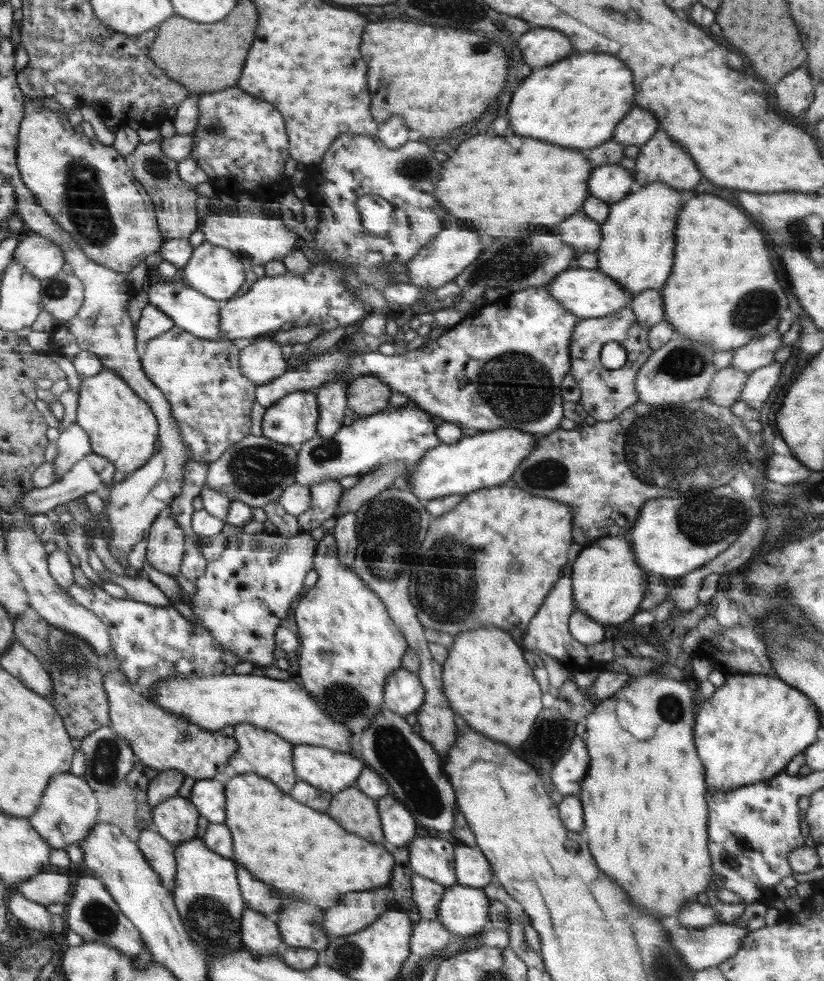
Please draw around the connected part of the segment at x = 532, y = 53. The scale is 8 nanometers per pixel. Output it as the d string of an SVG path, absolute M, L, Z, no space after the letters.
M550 28L526 32L518 40L518 48L520 48L522 60L532 68L554 64L572 52L570 40L562 32L556 32Z

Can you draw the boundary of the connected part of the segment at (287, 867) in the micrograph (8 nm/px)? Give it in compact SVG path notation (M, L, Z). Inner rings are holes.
M256 774L236 775L228 780L227 784L227 806L226 820L223 822L231 829L231 836L236 844L236 854L232 856L238 864L242 864L254 878L272 884L276 890L292 896L294 900L308 900L308 898L328 898L328 900L308 900L310 904L320 904L322 908L332 908L336 906L334 900L338 900L346 892L360 892L360 890L372 890L372 888L382 888L389 886L394 868L393 856L384 848L382 844L370 846L370 840L362 840L355 833L350 833L345 828L340 828L340 824L328 814L320 814L312 810L309 806L297 801L289 793L282 792L266 777ZM344 846L346 846L346 856L356 856L356 860L362 860L364 848L368 846L370 850L378 850L376 856L380 862L378 866L360 866L360 864L346 864L344 866Z

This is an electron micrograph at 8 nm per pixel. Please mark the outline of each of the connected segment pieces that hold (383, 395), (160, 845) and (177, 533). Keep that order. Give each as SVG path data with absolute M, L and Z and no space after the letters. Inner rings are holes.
M364 375L346 385L348 408L358 416L371 416L388 408L391 388L379 378Z
M150 827L139 831L139 848L150 865L162 878L164 888L173 889L176 883L177 862L175 845L166 840L156 828Z
M167 513L161 514L152 523L143 547L147 555L147 563L158 572L171 577L179 573L187 549L187 541L184 531Z

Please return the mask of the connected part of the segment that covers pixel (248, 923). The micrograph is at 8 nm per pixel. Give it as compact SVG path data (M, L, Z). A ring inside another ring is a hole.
M247 908L244 910L243 920L240 924L240 938L242 938L246 950L259 956L263 954L281 955L284 940L273 917Z

